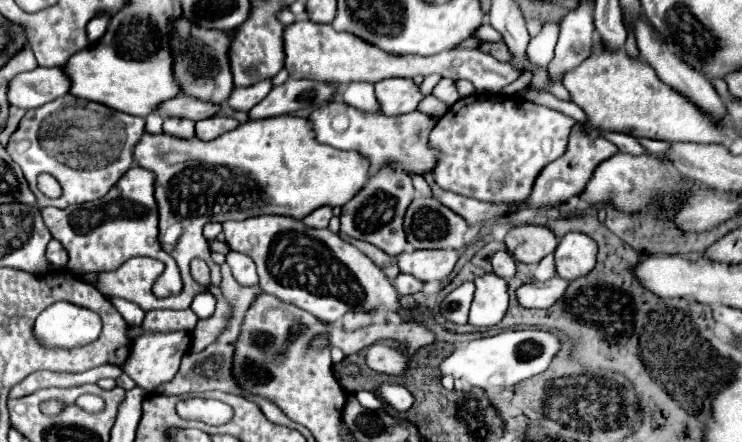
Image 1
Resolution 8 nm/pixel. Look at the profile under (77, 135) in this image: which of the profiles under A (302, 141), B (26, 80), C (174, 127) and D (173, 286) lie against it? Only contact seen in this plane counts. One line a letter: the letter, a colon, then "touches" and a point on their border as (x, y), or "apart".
A: touches (134, 147)
B: touches (47, 102)
C: apart
D: touches (93, 200)

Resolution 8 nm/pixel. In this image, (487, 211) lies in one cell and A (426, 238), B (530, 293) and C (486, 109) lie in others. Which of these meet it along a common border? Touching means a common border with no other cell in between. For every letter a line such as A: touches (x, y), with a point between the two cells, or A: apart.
A: touches (451, 209)
B: apart
C: touches (466, 195)

